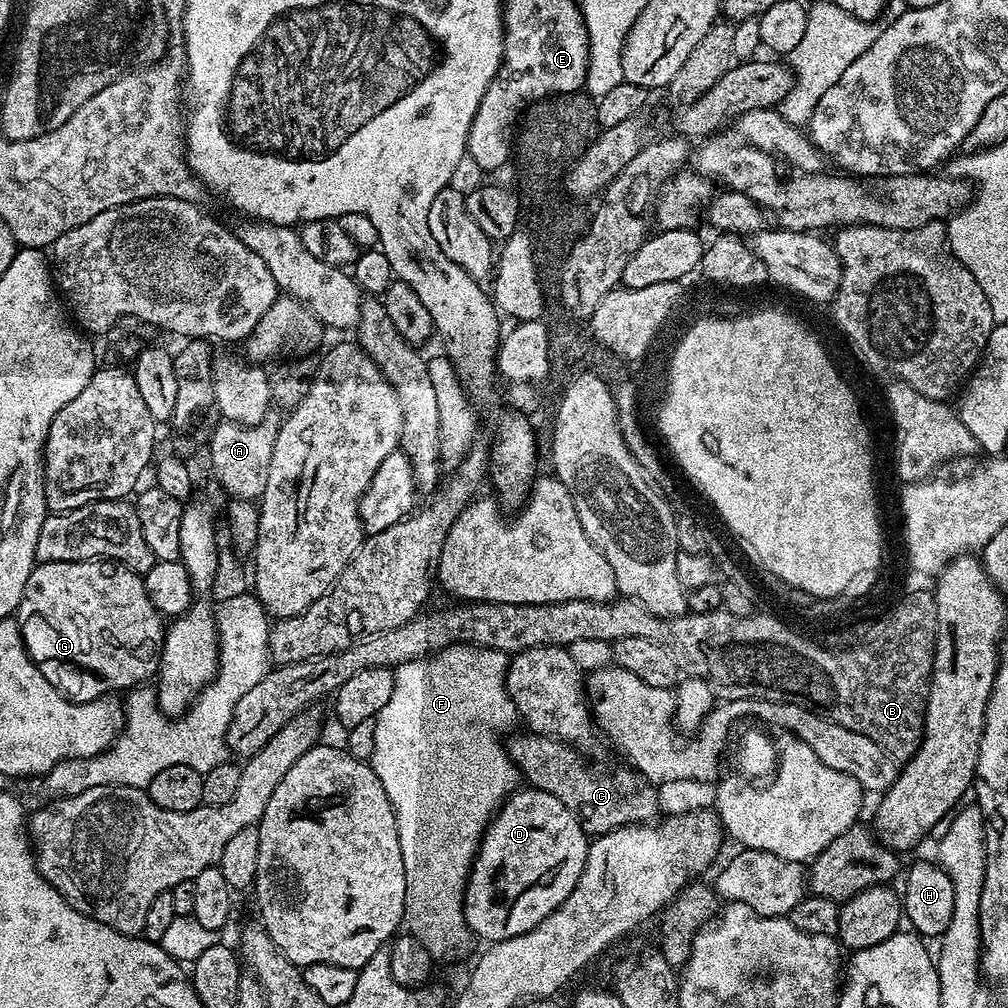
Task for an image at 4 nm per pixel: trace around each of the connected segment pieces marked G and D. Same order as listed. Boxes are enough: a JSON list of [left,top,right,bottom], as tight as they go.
[[18,560,165,704],[464,786,590,942]]

